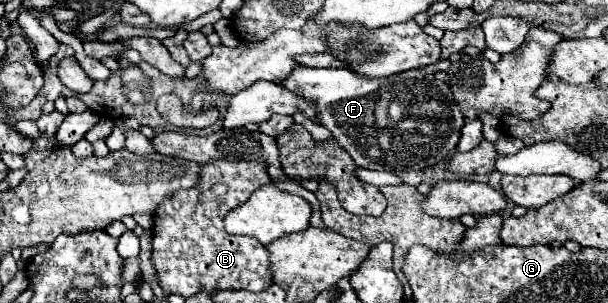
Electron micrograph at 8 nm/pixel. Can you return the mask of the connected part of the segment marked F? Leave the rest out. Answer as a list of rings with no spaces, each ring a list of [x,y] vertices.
[[[294,67],[294,71],[278,83],[300,97],[314,101],[322,125],[332,131],[334,139],[342,149],[348,151],[352,161],[364,169],[388,173],[420,171],[446,159],[460,141],[460,129],[464,119],[454,103],[448,83],[438,81],[434,75],[422,73],[418,69],[410,69],[406,73],[398,73],[384,79],[366,79],[348,69]]]

